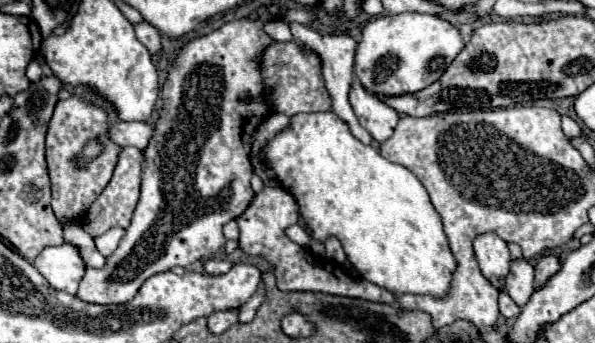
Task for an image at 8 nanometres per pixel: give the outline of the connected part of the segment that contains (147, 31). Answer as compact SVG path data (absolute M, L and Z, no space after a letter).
M142 20L140 24L134 24L134 30L136 30L136 38L152 52L156 54L160 50L160 32L150 26L146 20Z

